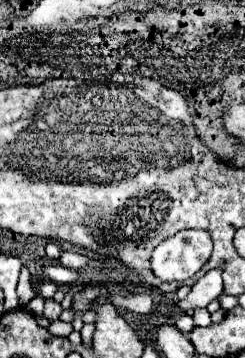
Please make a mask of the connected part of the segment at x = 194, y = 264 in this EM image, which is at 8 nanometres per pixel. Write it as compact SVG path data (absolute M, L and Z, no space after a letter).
M188 229L162 241L154 249L150 265L162 281L186 281L208 261L210 253L210 235L200 229Z

